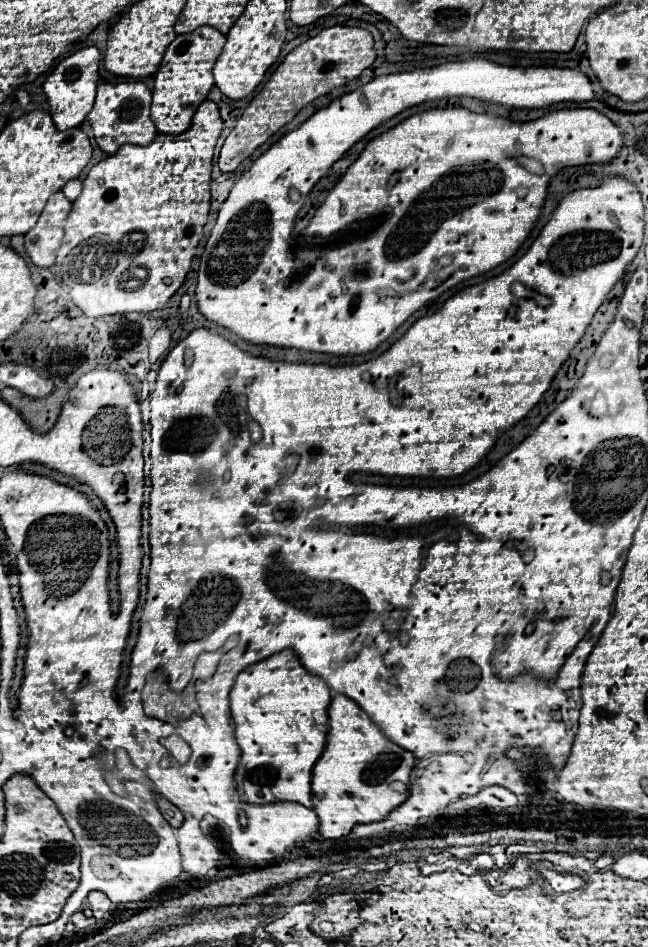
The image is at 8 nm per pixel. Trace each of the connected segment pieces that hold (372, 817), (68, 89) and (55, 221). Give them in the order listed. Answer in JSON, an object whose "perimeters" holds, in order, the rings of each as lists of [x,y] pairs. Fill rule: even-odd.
{"perimeters":[[[[336,695],[332,699],[328,715],[328,743],[322,757],[314,765],[312,801],[320,819],[322,837],[340,839],[348,835],[356,823],[382,821],[406,801],[408,793],[392,791],[390,783],[400,781],[408,785],[416,757],[410,751],[394,745],[360,709],[360,705],[346,695]]],[[[84,47],[76,51],[74,55],[62,59],[44,81],[42,89],[48,97],[50,115],[54,125],[60,131],[78,127],[86,119],[86,115],[92,111],[94,97],[96,97],[96,83],[98,83],[98,65],[100,65],[100,51],[96,47]]],[[[62,191],[54,193],[38,223],[26,233],[26,253],[38,267],[52,267],[64,235],[64,221],[72,209],[72,203]]]]}

